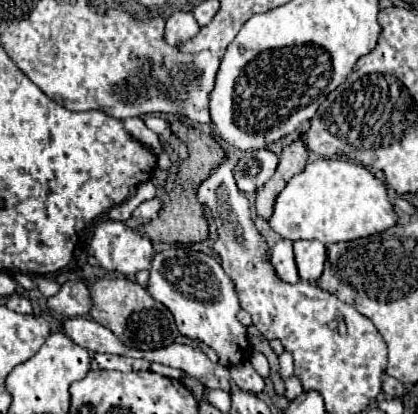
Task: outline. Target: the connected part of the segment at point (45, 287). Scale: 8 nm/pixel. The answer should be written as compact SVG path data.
M35 277L33 279L37 285L39 285L39 291L45 295L45 297L51 297L51 295L55 295L57 291L59 291L59 283L55 283L55 281L51 281L51 279L47 279L47 277Z

